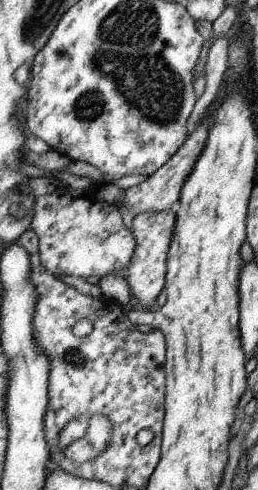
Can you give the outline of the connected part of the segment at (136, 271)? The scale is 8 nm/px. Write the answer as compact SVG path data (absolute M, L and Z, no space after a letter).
M164 210L154 213L139 213L133 217L131 231L136 239L136 250L125 277L131 294L137 299L138 308L147 310L149 306L155 304L155 300L161 294L166 283L166 258L174 233L176 213Z

